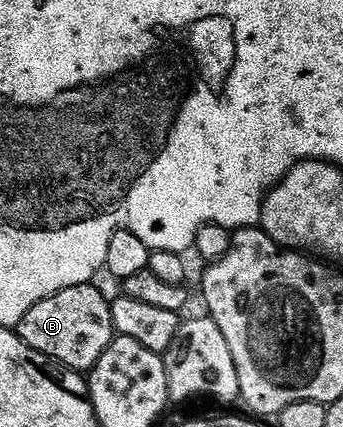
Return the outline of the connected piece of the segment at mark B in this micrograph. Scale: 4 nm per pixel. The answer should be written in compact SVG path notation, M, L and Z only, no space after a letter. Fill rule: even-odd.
M93 282L81 283L36 304L22 318L22 340L64 367L79 373L89 372L116 338L111 300L106 300L105 293L94 286Z

